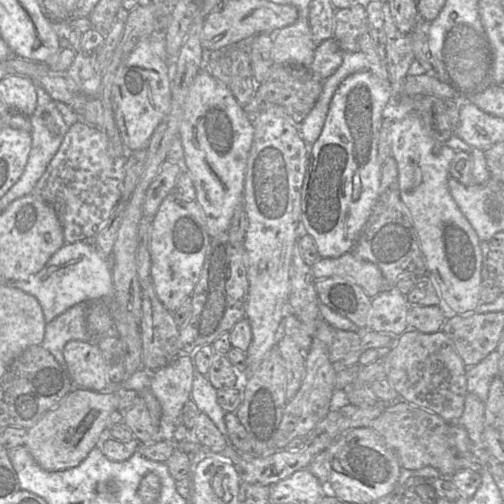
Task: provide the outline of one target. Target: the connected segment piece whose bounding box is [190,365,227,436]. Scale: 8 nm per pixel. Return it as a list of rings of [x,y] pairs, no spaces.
[[[195,365],[193,369],[193,383],[190,399],[197,405],[200,412],[206,414],[219,431],[224,436],[227,436],[224,421],[226,412],[217,402],[217,389],[212,386],[205,375],[199,373]]]

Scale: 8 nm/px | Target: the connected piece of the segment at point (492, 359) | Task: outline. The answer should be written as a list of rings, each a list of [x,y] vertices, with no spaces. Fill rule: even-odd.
[[[493,351],[478,364],[467,367],[468,393],[475,394],[485,403],[488,398],[490,383],[497,376],[499,376],[499,354]]]

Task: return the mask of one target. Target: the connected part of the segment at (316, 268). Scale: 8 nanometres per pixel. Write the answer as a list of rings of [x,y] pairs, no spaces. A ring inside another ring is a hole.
[[[352,251],[336,258],[321,257],[311,267],[316,280],[330,276],[341,276],[360,285],[371,297],[385,288],[385,280],[379,267],[357,257]]]

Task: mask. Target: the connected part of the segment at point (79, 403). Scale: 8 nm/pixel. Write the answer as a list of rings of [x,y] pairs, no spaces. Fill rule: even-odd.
[[[74,386],[63,400],[27,429],[24,446],[35,462],[46,471],[61,471],[78,466],[96,447],[108,416],[118,407],[116,393],[101,394]]]

